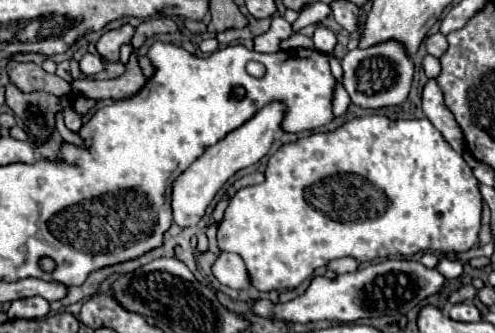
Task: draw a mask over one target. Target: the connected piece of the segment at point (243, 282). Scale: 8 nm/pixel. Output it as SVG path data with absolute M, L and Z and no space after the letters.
M221 253L213 265L213 275L231 289L247 289L251 285L247 267L235 253Z

